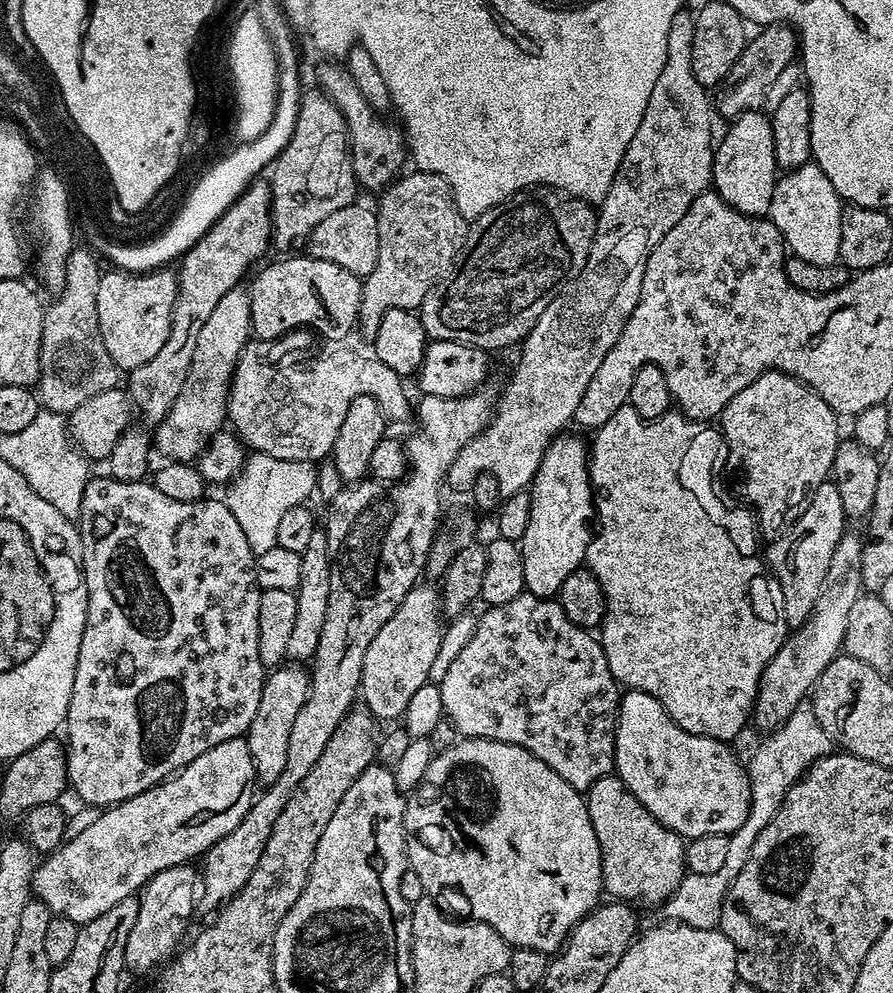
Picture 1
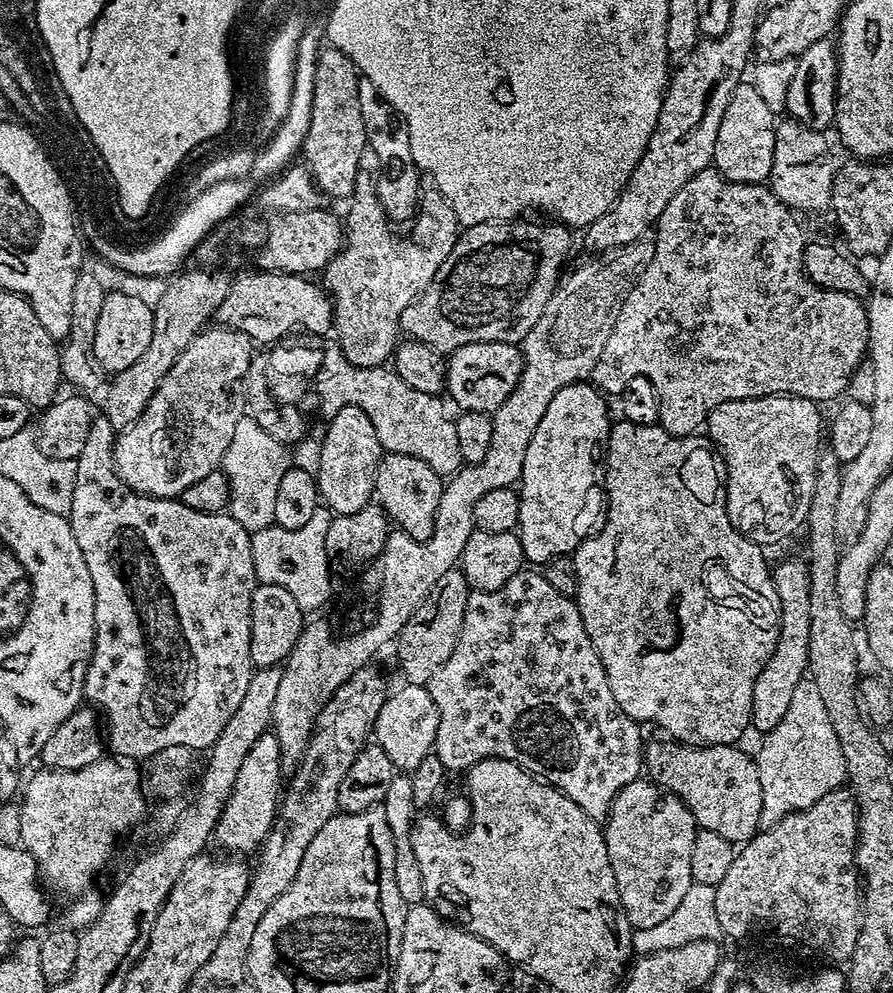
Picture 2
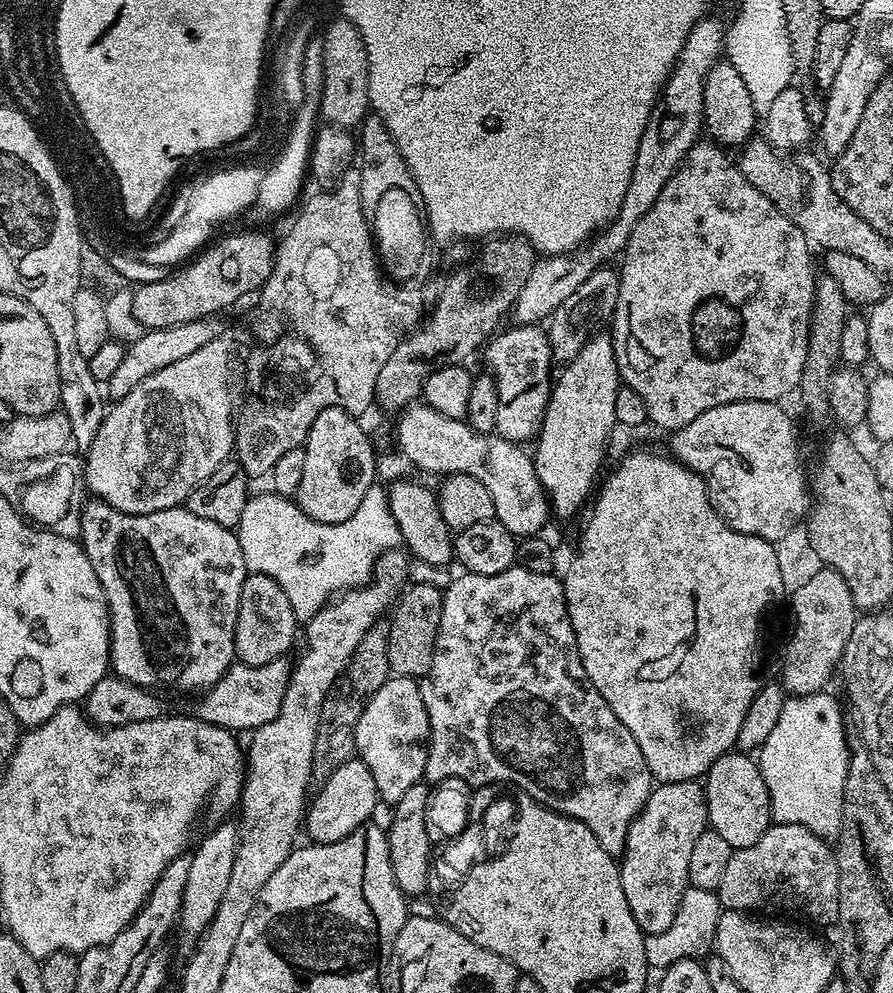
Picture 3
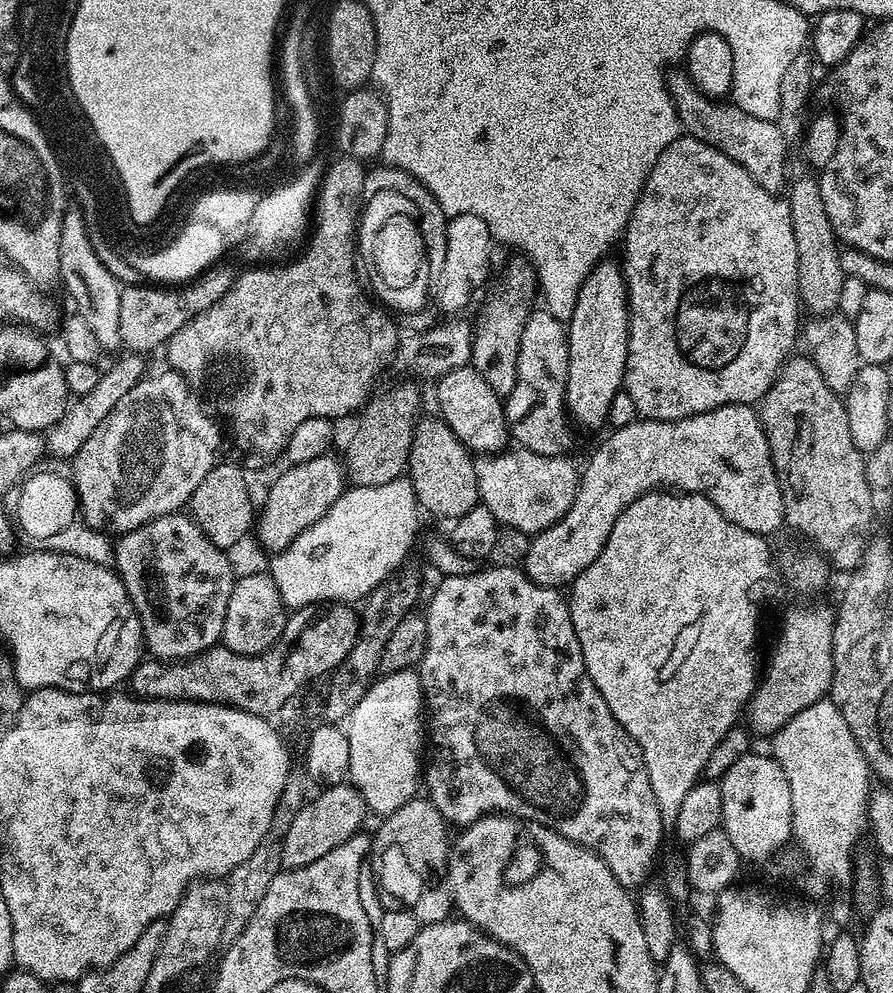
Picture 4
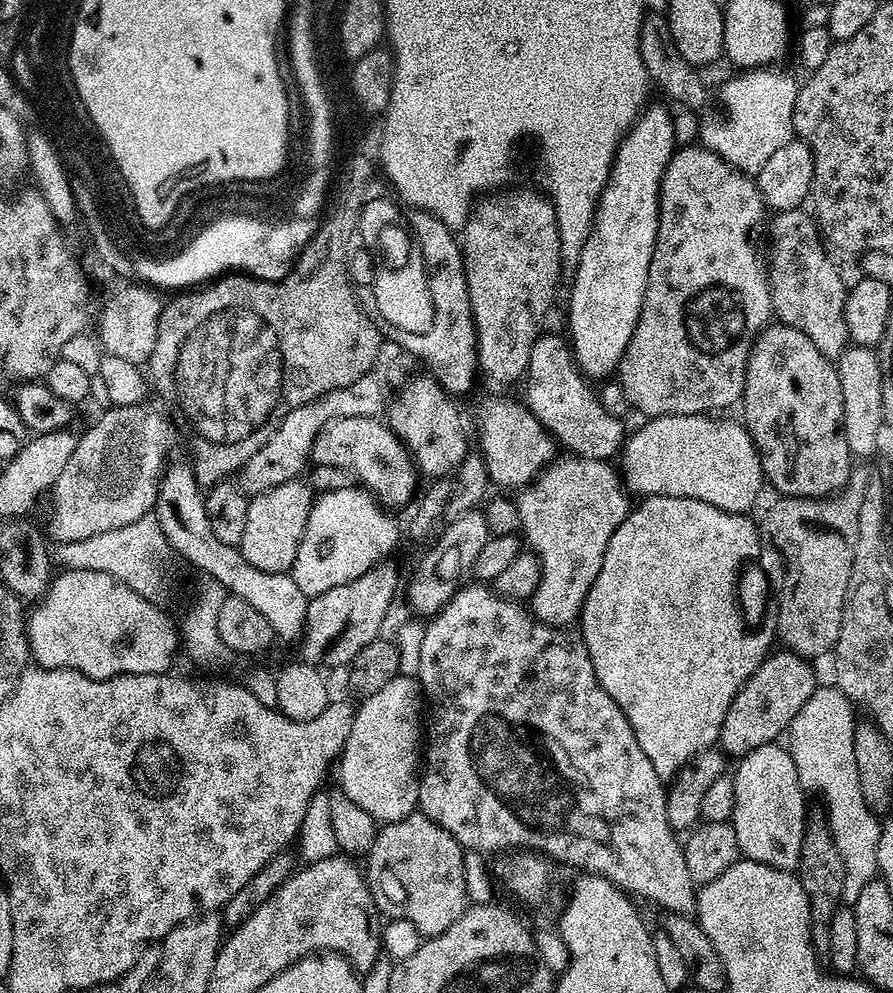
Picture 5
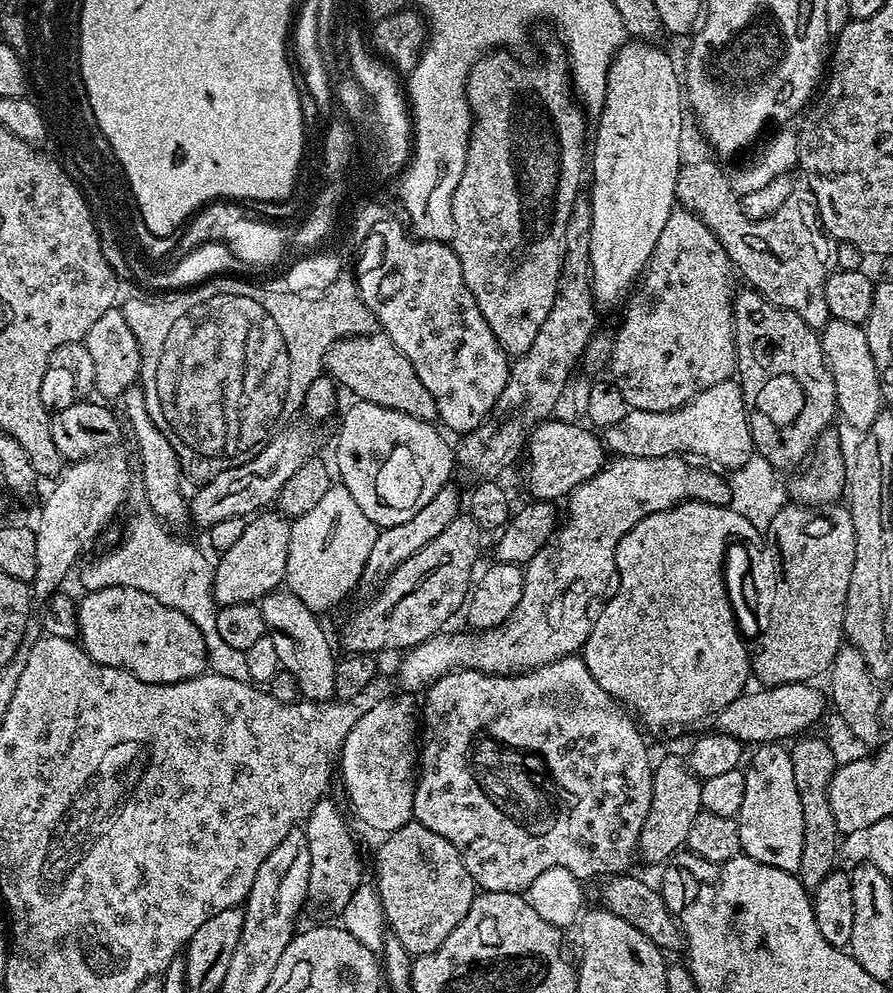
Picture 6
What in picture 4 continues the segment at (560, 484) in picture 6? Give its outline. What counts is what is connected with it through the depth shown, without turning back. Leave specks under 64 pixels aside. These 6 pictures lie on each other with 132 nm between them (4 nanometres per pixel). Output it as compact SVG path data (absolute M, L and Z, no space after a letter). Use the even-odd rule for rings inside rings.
M471 368L450 370L450 374L435 381L436 404L440 407L439 419L454 430L454 434L473 454L495 454L509 447L510 433L504 417L504 400L490 385L486 378Z

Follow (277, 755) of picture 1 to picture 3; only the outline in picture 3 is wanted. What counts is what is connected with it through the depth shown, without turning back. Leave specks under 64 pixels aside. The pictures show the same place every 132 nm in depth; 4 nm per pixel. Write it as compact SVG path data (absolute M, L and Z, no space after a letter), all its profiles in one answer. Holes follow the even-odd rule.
M222 822L200 845L195 845L191 853L190 874L186 874L186 890L182 894L182 906L178 921L178 932L186 939L196 942L208 931L208 923L218 914L218 904L222 902L222 894L226 894L226 885L230 882L230 869L234 866L236 851L240 845L241 829L232 824Z

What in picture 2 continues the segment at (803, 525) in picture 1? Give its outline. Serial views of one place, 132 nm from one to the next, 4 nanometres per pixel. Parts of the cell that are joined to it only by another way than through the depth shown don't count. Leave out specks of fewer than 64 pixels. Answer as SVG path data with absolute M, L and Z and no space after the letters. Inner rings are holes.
M792 556L780 565L775 565L772 568L772 581L780 603L780 637L774 646L774 654L766 666L762 666L762 674L754 678L751 727L760 734L769 732L782 722L793 698L793 691L806 676L810 650L810 574L807 559L800 557L799 560Z

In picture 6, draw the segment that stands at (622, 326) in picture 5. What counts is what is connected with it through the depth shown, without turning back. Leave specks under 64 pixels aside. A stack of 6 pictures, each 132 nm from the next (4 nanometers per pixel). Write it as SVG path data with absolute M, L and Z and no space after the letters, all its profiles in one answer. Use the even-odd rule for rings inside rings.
M632 38L625 42L612 60L606 102L598 114L597 120L600 121L594 124L596 141L590 144L590 260L593 296L597 305L616 304L629 295L630 289L648 267L652 251L665 228L666 218L670 218L677 207L676 183L682 163L680 143L684 140L684 112L686 116L686 96L682 91L682 76L677 65L676 68L672 65L671 58L656 42L644 38Z

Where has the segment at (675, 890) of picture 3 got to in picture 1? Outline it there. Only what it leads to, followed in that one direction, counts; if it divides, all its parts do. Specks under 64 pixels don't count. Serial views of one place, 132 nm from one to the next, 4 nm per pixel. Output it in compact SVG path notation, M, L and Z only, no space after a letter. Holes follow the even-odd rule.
M615 774L598 778L598 782L588 788L586 799L602 854L604 892L617 901L641 909L659 909L672 897L674 890L678 890L686 875L685 841L674 830L658 822L658 818L628 792L627 786Z

